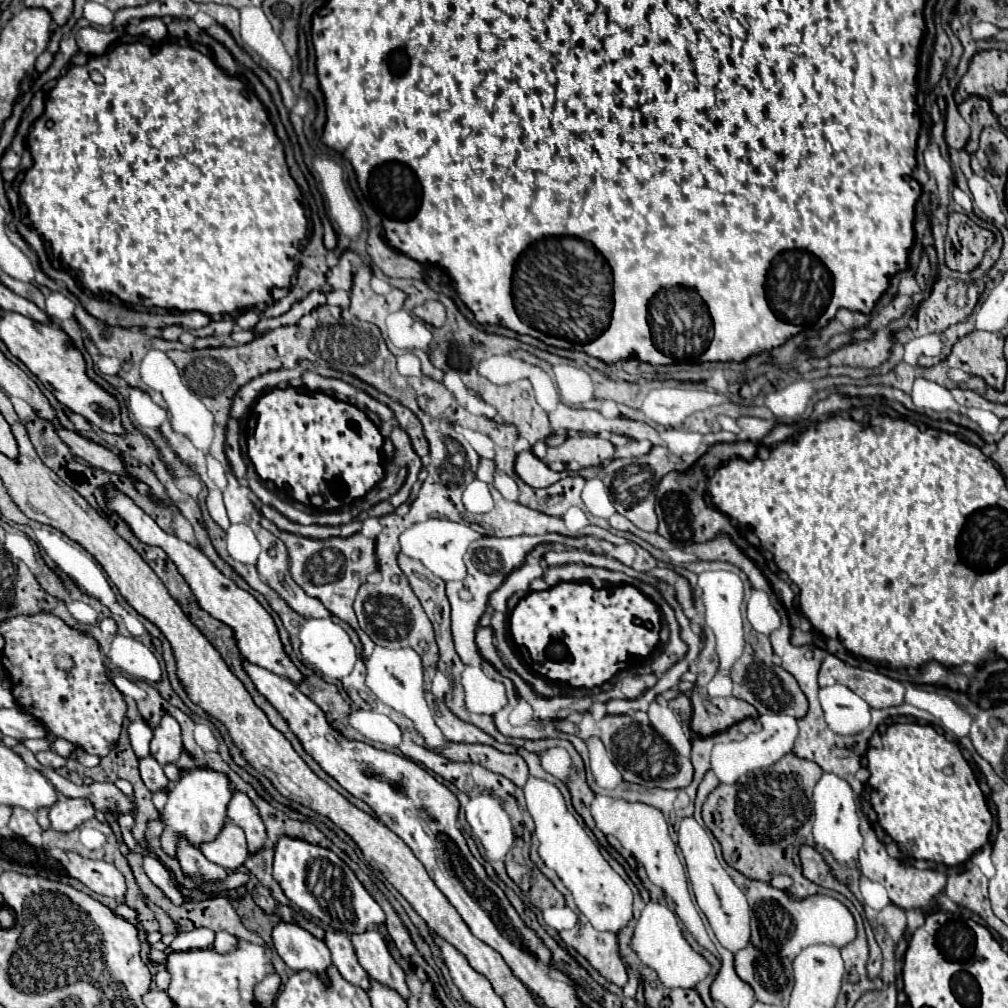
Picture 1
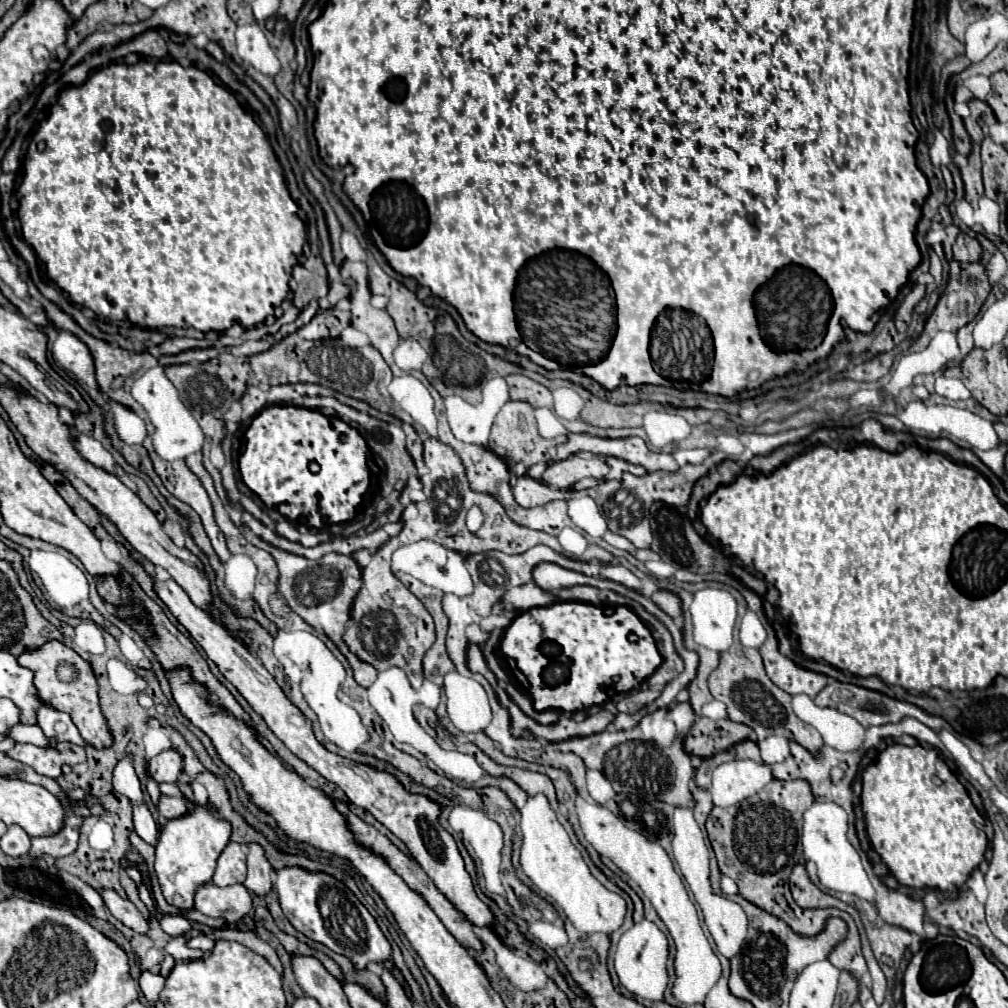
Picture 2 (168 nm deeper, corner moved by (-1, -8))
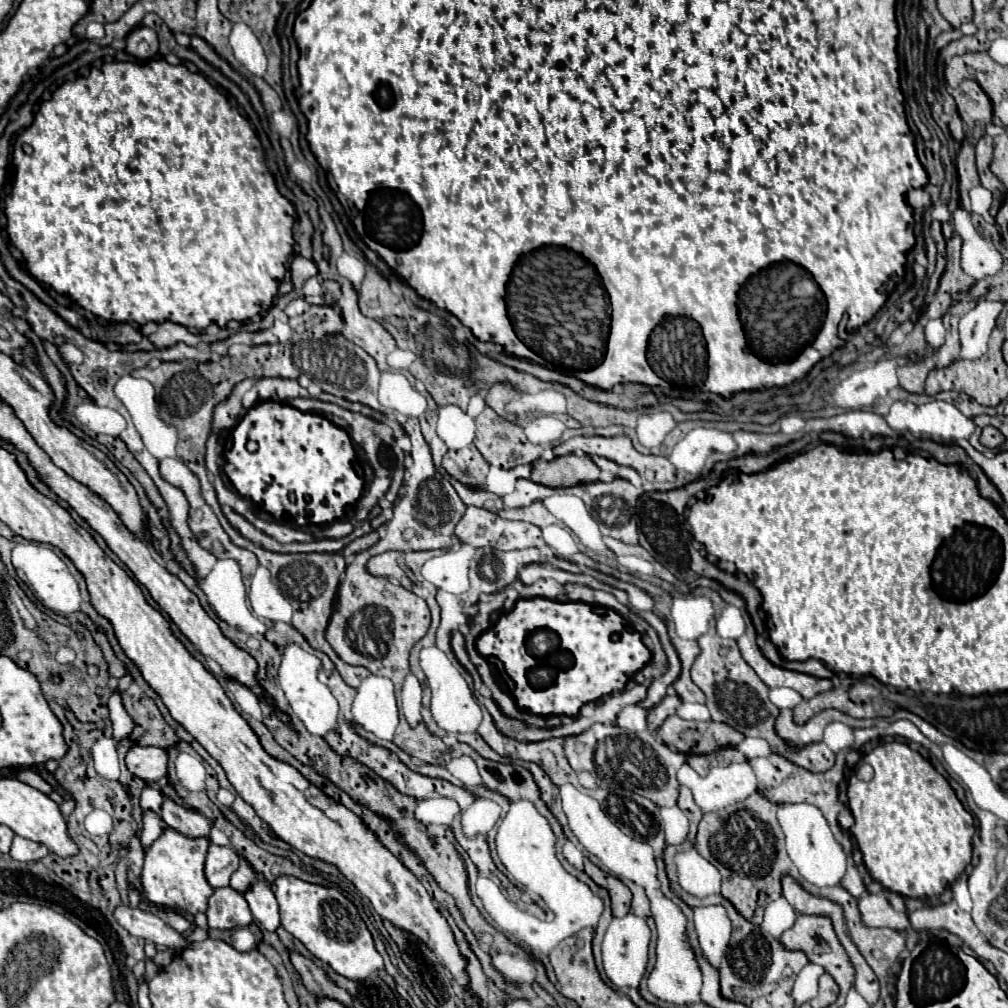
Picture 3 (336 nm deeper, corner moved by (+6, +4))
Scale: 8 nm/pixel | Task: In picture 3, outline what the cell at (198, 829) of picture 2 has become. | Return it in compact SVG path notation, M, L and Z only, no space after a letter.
M171 826L163 828L161 836L145 852L145 864L141 872L141 886L145 898L155 906L163 906L187 914L205 912L207 898L213 892L203 872L209 844L211 844L209 838L189 838L189 836L181 836L181 832L177 832Z

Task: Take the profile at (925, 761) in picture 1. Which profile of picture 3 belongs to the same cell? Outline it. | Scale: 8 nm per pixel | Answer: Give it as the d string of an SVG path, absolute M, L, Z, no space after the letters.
M905 742L881 744L863 760L873 766L875 776L871 782L861 782L853 774L847 796L855 818L851 834L863 852L873 880L901 896L941 894L971 862L973 814L959 802L947 778Z

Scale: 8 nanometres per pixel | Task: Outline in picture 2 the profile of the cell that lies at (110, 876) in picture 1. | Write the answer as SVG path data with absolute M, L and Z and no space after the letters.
M102 890L102 898L116 920L120 920L136 934L144 934L144 936L148 934L148 922L140 916L136 906L128 898L120 898L114 890Z

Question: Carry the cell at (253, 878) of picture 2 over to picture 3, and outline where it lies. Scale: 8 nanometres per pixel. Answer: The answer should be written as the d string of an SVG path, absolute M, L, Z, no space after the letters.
M257 874L257 880L245 892L245 900L253 912L253 918L267 930L275 930L279 926L279 908L273 896L269 882Z

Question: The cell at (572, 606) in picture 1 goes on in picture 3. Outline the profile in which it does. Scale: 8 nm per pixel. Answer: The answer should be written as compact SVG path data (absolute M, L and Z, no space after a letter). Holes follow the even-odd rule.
M547 598L519 600L511 612L499 618L493 630L487 630L477 640L477 648L483 656L497 656L505 664L507 674L515 680L513 696L519 708L539 716L577 716L583 704L621 690L651 660L641 634L615 610L597 614L585 602L557 602ZM541 628L555 632L559 646L547 656L537 658L529 654L527 640Z

